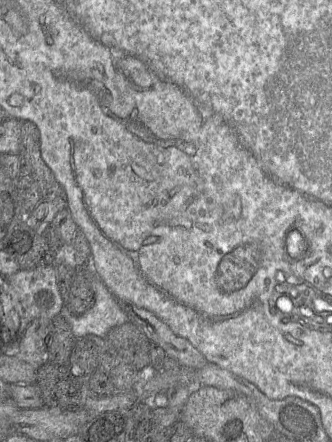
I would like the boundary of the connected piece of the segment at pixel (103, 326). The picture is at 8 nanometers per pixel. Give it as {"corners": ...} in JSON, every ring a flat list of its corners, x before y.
{"corners":[[97,275,92,276,91,285,94,291,94,304,89,310,76,316,64,305,59,314,69,323,76,339,87,335,106,338,113,327,129,321,117,298]]}

